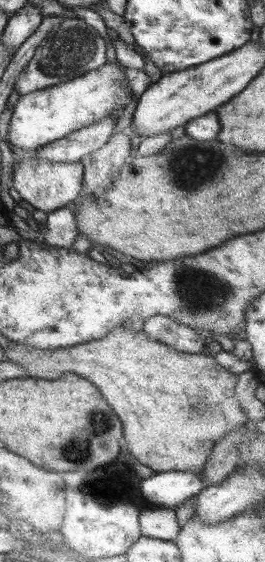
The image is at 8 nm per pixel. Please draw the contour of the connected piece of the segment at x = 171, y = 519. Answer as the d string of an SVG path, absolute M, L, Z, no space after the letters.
M142 504L139 513L142 536L174 542L180 533L180 523L176 511L156 509Z

